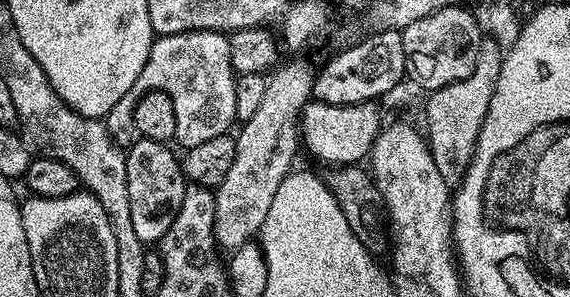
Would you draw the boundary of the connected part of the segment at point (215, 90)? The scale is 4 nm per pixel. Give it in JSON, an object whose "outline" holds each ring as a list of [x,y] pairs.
{"outline":[[[181,32],[171,36],[159,36],[148,50],[144,70],[140,70],[140,74],[136,74],[136,82],[132,82],[132,90],[128,90],[128,94],[124,94],[124,98],[120,98],[120,102],[116,102],[116,106],[112,106],[112,110],[108,110],[108,114],[104,118],[108,134],[119,146],[129,145],[135,139],[134,111],[136,110],[136,102],[140,102],[140,98],[149,92],[168,92],[171,94],[182,92],[183,98],[190,103],[190,132],[194,138],[205,138],[225,133],[229,129],[226,127],[232,122],[235,123],[236,120],[235,79],[236,73],[230,59],[230,41],[223,33]]]}

